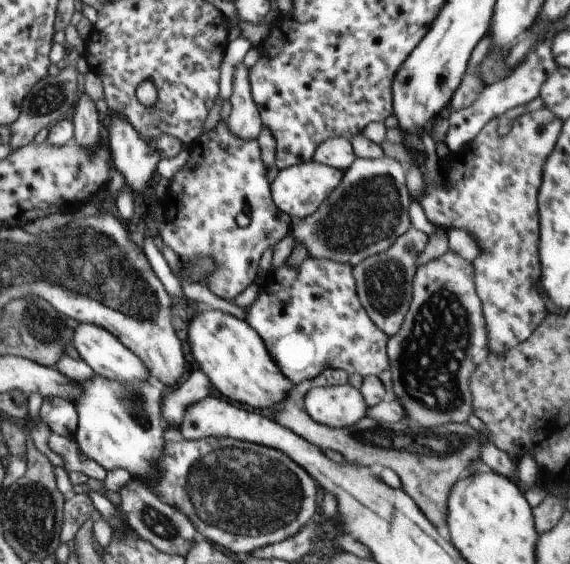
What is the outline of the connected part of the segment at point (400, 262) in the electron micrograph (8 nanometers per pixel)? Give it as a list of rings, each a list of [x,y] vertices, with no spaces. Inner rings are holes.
[[[408,230],[402,234],[387,250],[367,257],[352,268],[356,280],[356,291],[369,318],[388,337],[397,334],[402,327],[409,310],[413,288],[413,279],[418,266],[418,256],[427,246],[428,237],[420,230]]]

